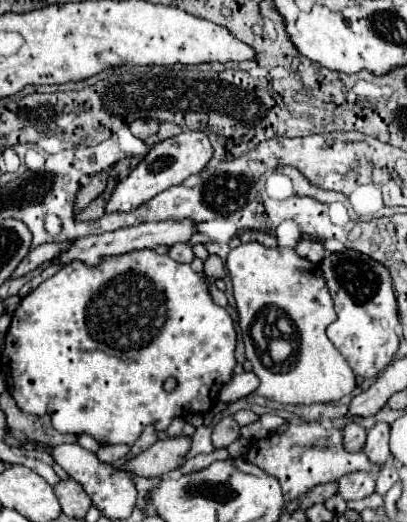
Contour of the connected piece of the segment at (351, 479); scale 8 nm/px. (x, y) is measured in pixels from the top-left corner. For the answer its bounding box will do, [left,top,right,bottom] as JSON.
[339,471,375,501]

